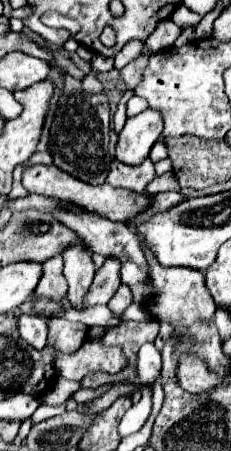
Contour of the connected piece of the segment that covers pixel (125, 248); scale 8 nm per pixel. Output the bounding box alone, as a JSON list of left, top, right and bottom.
[55,213,151,301]

